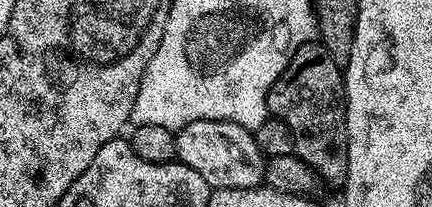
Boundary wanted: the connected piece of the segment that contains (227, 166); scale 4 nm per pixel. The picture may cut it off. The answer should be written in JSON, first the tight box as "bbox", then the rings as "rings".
{"bbox":[176,120,267,190],"rings":[[[190,120],[187,126],[183,126],[176,133],[177,138],[177,154],[176,159],[180,163],[191,166],[191,170],[195,170],[203,178],[203,182],[207,182],[210,186],[210,189],[216,190],[218,188],[255,188],[258,187],[264,181],[264,170],[267,157],[265,153],[259,150],[257,145],[257,137],[252,131],[243,126],[239,126],[235,120]]]}

